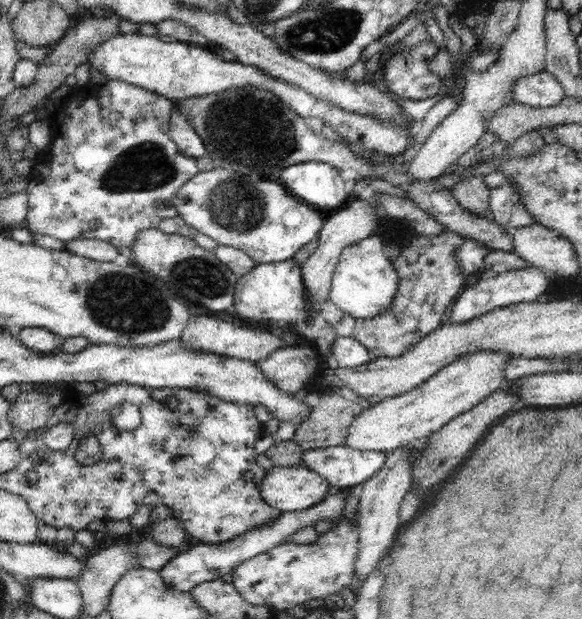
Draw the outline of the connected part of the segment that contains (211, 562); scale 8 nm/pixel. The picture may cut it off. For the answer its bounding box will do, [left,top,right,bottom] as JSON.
[158,483,363,592]

